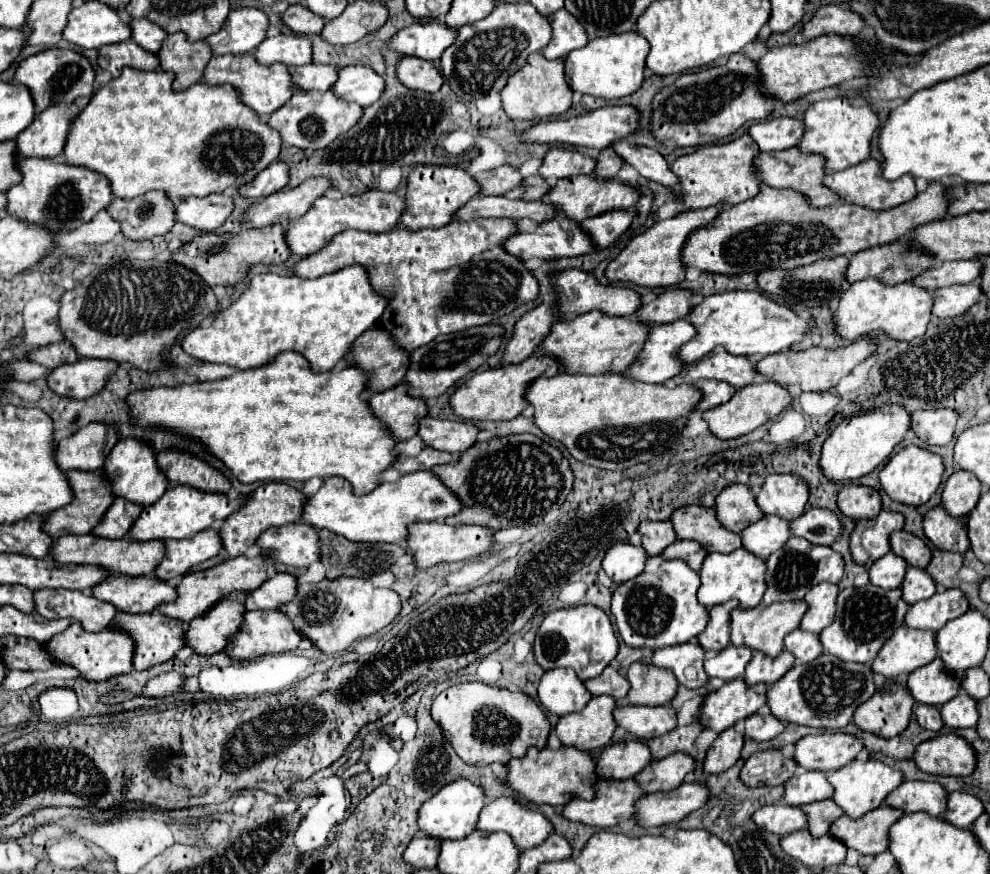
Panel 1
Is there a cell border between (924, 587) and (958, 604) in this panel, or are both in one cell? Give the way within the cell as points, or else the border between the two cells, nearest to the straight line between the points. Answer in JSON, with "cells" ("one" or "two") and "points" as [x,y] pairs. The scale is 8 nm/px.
{"cells":"two","points":[[910,605],[915,604],[920,600],[927,600],[928,598],[931,598],[938,591],[938,588]]}

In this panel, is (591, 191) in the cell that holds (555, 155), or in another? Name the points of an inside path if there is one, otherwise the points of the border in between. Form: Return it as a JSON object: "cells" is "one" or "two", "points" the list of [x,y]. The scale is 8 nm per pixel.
{"cells":"two","points":[[550,184],[555,183],[555,181],[560,181],[561,179],[579,177],[579,175],[593,174]]}

